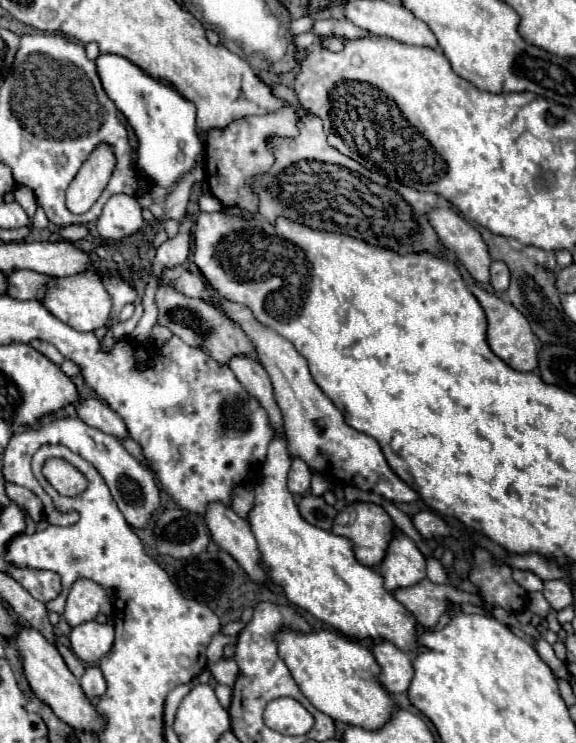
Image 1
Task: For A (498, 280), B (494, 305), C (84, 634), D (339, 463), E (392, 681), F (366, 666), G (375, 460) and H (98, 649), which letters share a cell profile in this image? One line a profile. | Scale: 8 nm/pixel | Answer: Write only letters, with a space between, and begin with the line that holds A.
A
B
C H
D G
E
F

